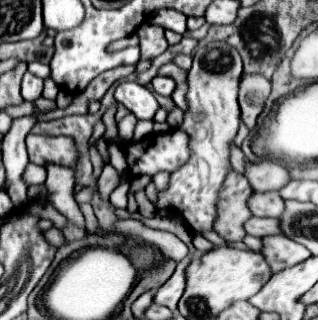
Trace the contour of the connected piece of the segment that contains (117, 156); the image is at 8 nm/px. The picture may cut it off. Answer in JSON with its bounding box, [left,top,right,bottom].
[110,146,128,174]

